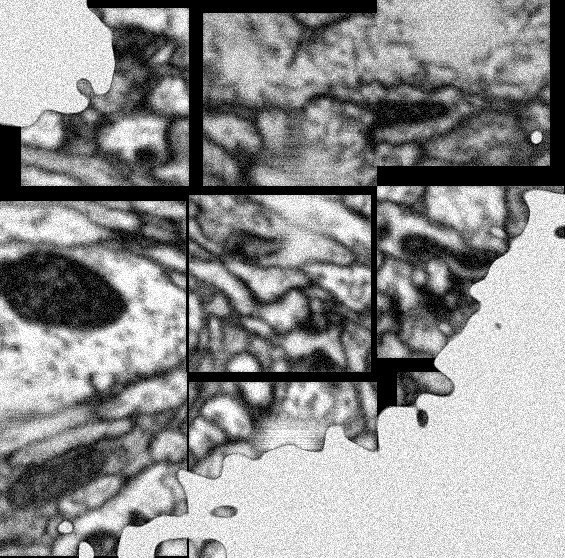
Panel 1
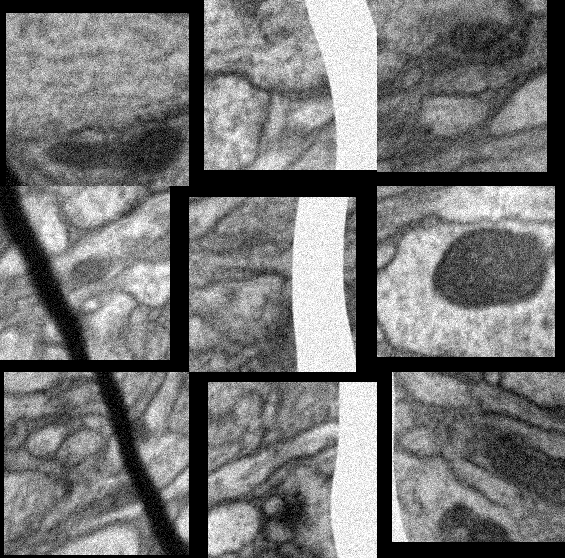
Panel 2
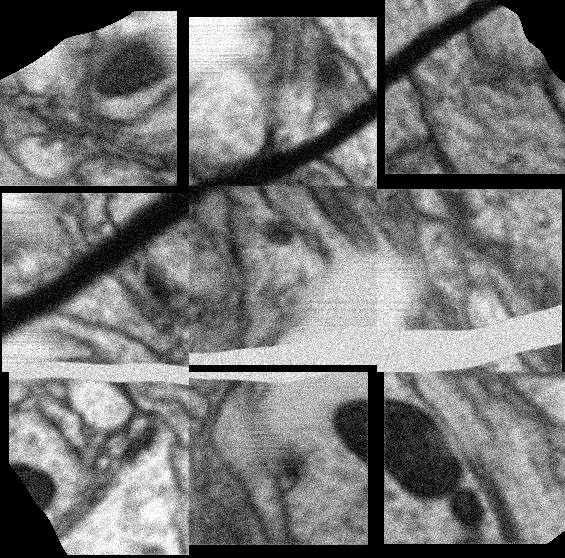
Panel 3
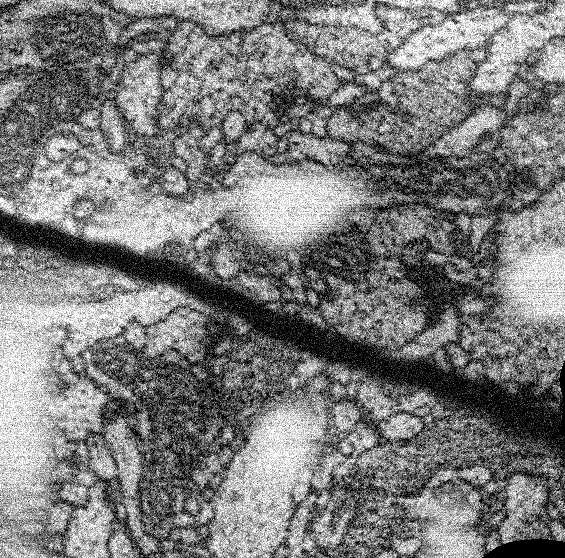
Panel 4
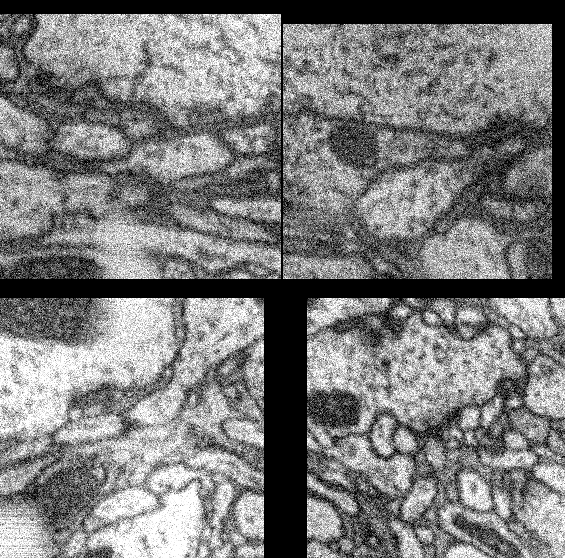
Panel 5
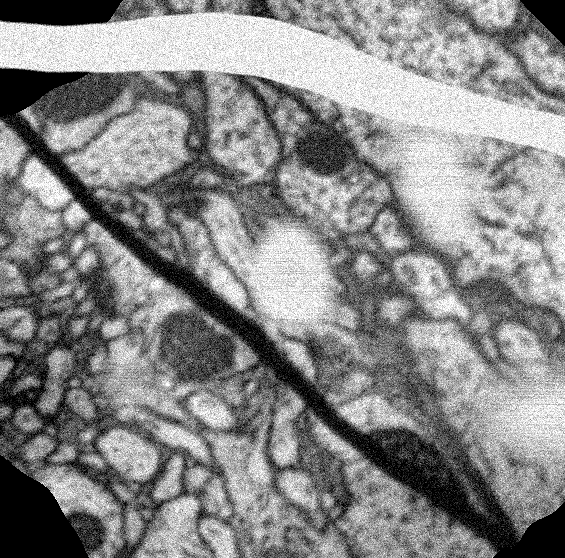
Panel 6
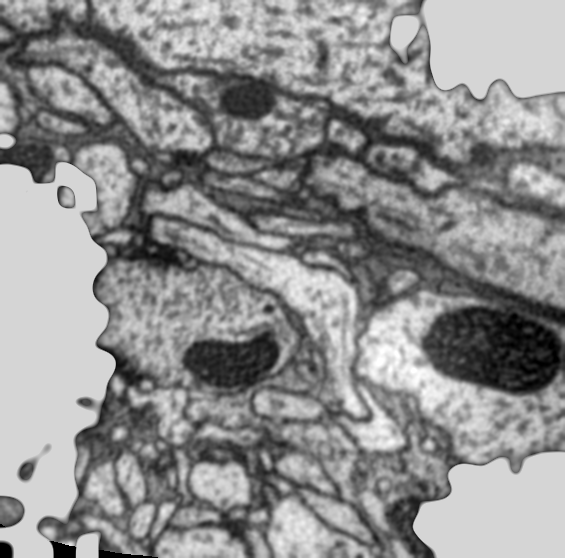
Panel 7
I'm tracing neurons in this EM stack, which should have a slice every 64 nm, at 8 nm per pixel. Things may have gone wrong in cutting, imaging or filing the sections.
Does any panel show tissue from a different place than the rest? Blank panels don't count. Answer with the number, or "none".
4

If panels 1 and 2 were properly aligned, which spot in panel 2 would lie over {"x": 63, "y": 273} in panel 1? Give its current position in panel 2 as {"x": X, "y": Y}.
{"x": 478, "y": 249}

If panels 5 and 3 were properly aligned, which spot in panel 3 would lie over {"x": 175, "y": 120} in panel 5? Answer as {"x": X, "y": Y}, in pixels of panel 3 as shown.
{"x": 471, "y": 240}

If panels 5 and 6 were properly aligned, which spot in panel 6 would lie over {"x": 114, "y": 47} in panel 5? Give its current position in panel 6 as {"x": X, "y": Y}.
{"x": 563, "y": 257}

